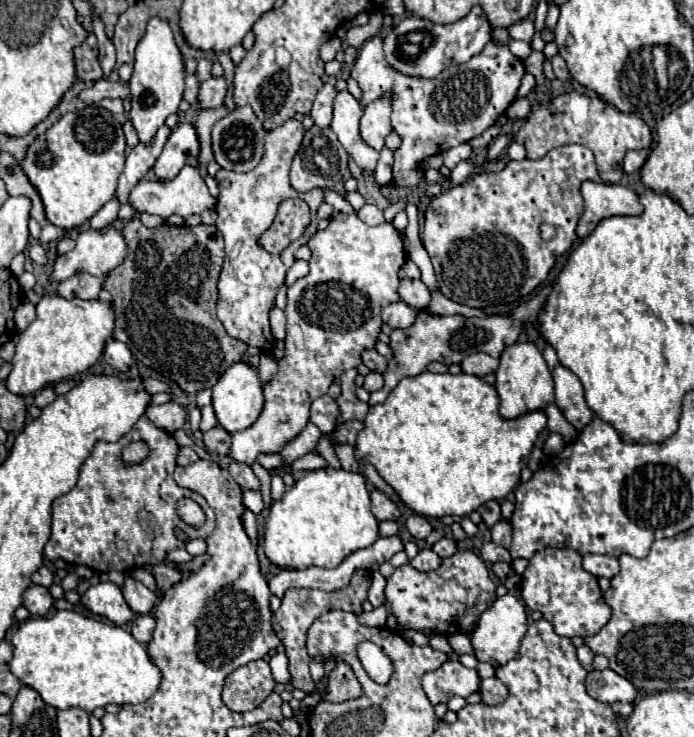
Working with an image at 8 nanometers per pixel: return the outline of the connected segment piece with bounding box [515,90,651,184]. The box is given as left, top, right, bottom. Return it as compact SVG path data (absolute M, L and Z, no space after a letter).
M573 90L557 98L551 98L545 104L539 104L525 118L523 126L519 128L515 136L515 142L525 146L529 160L543 158L549 150L565 146L565 144L583 144L595 154L601 180L615 184L623 176L625 152L649 148L651 130L637 114L623 114L599 96L585 96Z

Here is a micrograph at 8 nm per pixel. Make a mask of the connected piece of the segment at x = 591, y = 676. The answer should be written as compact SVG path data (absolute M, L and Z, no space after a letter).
M611 668L599 672L593 670L587 674L587 692L591 694L591 698L599 700L599 702L633 702L637 698L637 690L635 686L619 676L617 672L613 672Z

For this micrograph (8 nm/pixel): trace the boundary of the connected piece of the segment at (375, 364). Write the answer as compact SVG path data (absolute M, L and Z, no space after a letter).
M365 350L363 352L363 364L373 370L373 372L379 372L383 374L387 370L387 360L377 352L377 350Z

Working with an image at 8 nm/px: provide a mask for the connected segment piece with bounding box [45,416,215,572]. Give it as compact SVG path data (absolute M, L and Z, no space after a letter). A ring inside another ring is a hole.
M141 416L131 432L127 432L119 442L97 442L97 446L81 466L77 486L53 502L51 538L45 544L45 556L49 560L61 558L67 564L75 566L89 566L97 572L125 572L129 568L157 562L173 566L165 560L167 552L173 548L183 548L183 540L175 536L175 528L183 530L191 540L205 540L215 528L215 514L209 508L207 500L201 494L179 488L175 484L173 470L177 466L177 454L179 446L175 438L169 432L157 428L147 416ZM135 440L147 442L151 448L151 456L137 466L125 466L121 462L121 450ZM185 496L195 500L207 514L207 522L201 528L191 528L177 516L175 502ZM141 512L147 512L151 516L151 546L149 538L145 536L145 526L141 524Z

